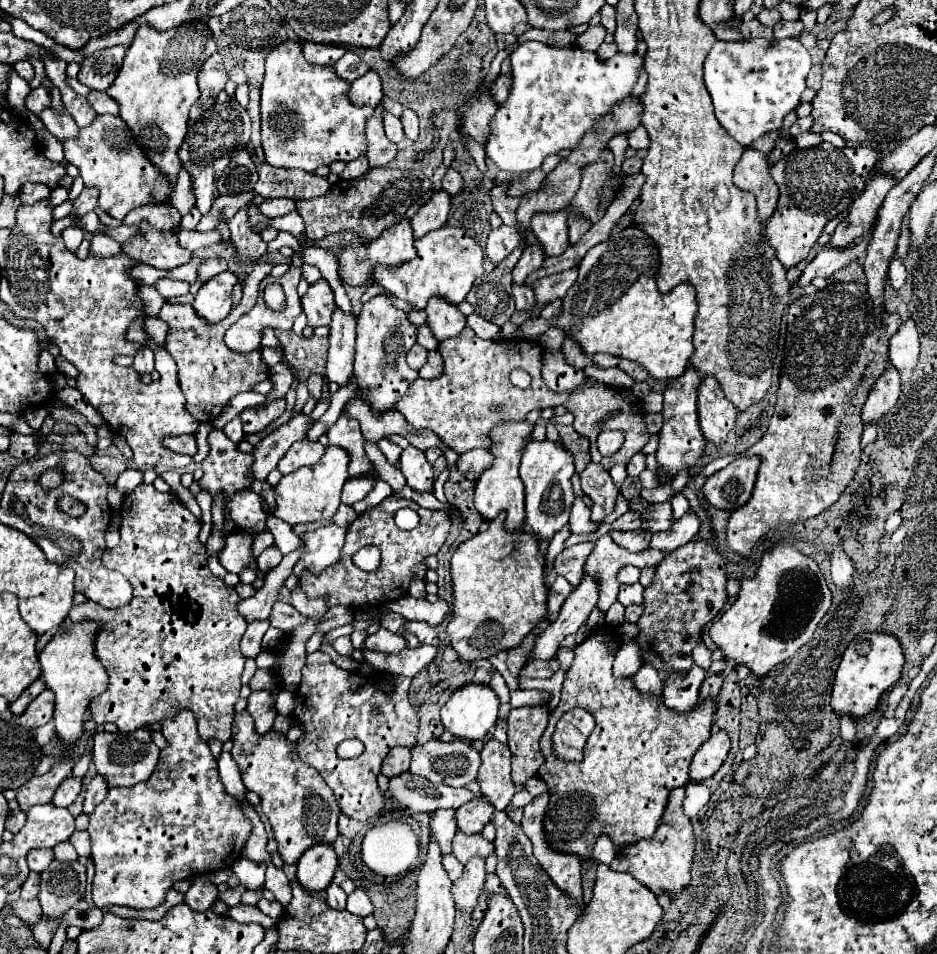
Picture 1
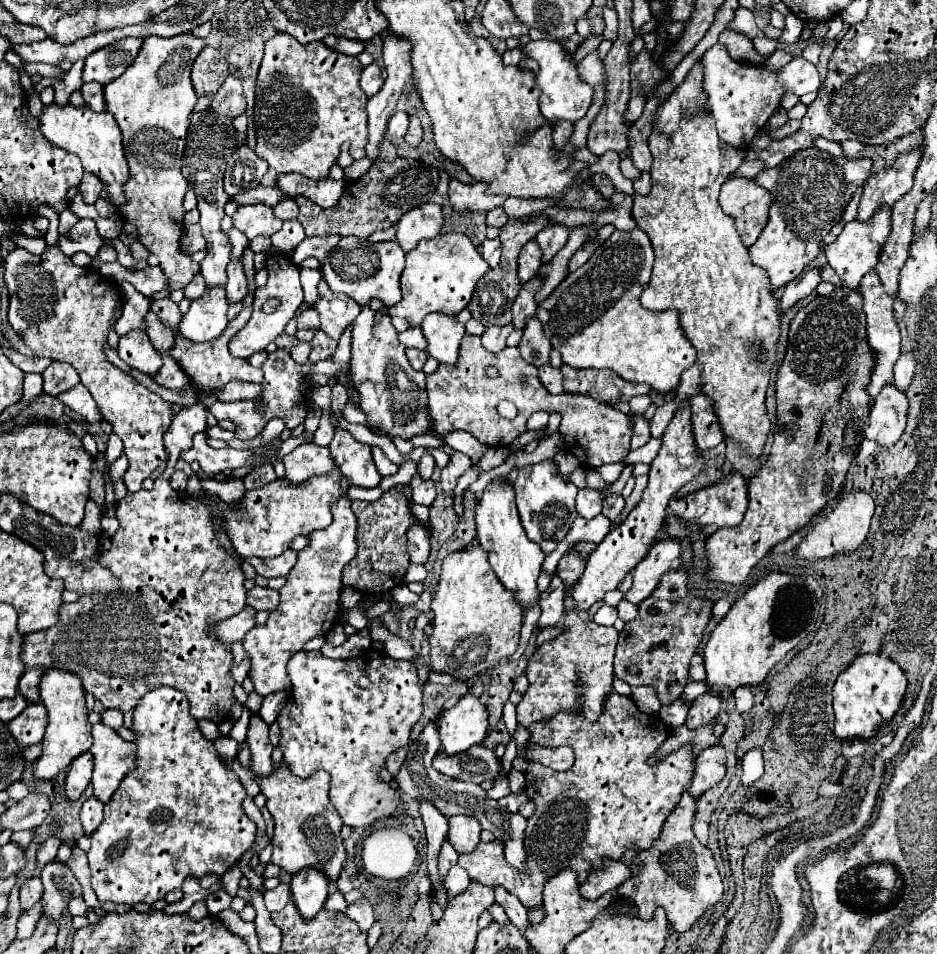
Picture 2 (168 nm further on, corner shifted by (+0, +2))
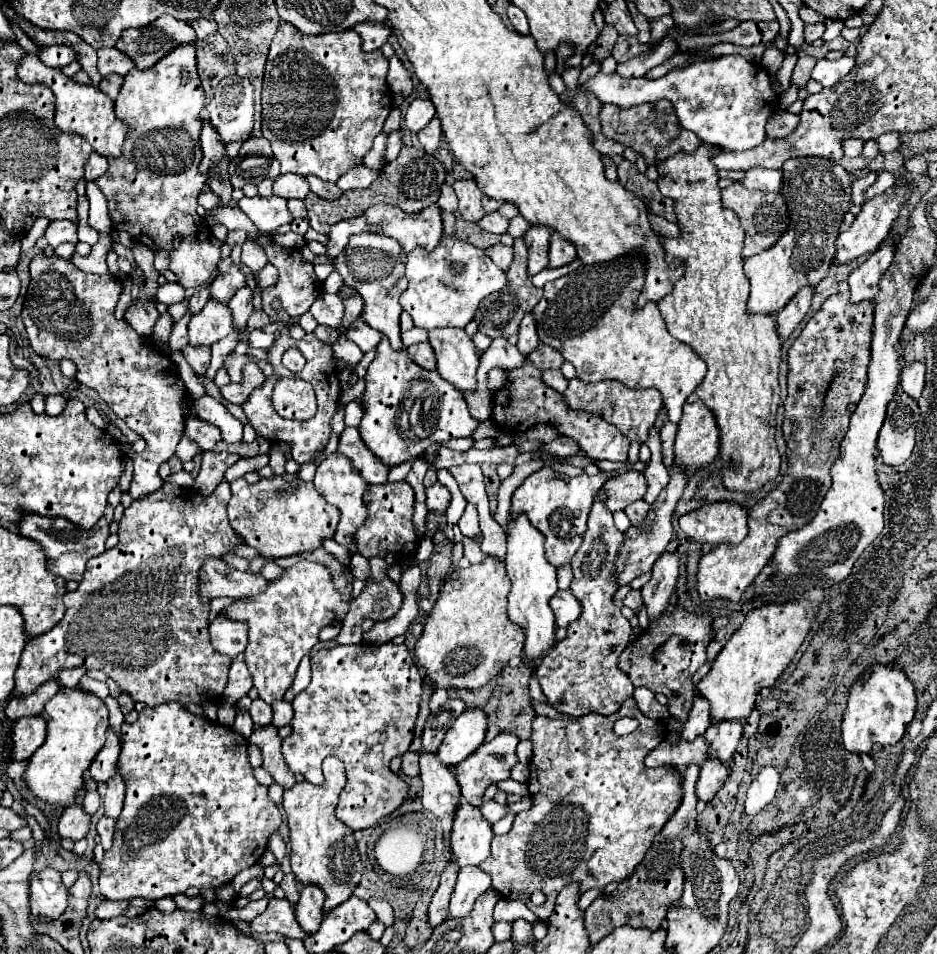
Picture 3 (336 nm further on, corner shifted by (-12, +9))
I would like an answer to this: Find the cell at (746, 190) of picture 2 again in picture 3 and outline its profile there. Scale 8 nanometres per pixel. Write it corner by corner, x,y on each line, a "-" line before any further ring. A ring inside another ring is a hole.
733,182
725,190
721,190
721,202
723,202
725,208
731,208
739,216
741,226
745,230
745,246
743,246
743,252
741,252
743,258
755,256
755,254
771,248
781,238
781,234
787,232
789,212
787,212
787,204
785,204
781,194
747,190
739,182

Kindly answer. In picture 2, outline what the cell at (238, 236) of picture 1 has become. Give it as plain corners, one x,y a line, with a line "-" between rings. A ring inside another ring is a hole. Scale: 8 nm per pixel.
243,259
231,261
227,267
227,299
229,303
241,301
247,295
247,277
243,271

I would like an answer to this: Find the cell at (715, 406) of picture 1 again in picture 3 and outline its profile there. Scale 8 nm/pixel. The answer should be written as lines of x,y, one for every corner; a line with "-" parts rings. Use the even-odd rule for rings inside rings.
703,402
683,406
683,418
679,420
679,430
677,430
677,438
673,444
673,452
675,452
673,466
683,470
685,474
689,474
691,470
707,468
709,462
713,462
717,458
717,454
719,454
719,430
717,430
715,416
711,414
711,410

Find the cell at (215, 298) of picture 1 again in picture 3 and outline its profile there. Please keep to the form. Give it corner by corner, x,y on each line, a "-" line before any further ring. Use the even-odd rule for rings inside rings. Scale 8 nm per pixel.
209,300
205,308
189,320
189,344
211,346
233,332
231,310
227,304

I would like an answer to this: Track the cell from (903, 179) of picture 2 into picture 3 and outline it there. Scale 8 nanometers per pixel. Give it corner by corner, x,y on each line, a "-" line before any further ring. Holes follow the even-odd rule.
907,184
907,186
893,186
889,188
887,192
875,196
873,200
865,202
861,212
855,216
855,222
837,236
837,254
835,254
835,264
841,266
841,264
849,264
853,260
857,260
859,256
865,256
865,254
871,254
873,250
879,248
879,244
887,238
889,230
891,230
891,224
893,220
897,218
903,202
907,202
907,198
911,196
913,192
913,184

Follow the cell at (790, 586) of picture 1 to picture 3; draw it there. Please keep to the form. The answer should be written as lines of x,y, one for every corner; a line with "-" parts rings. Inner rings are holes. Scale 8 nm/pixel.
813,588
801,596
801,600
785,604
765,604
747,614
743,626
729,638
721,654
711,662
711,670
697,684
697,692
711,704
711,722
747,720
755,696
761,688
771,688
781,672
795,658
803,638
807,636
811,622
823,600
823,590

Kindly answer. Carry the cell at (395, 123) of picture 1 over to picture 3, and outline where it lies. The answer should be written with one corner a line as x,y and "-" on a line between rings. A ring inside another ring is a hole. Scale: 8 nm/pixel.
415,98
407,112
405,112
405,126
411,130
411,132
419,132
423,130
431,120
435,118
435,106
429,102
429,100
423,100
423,98

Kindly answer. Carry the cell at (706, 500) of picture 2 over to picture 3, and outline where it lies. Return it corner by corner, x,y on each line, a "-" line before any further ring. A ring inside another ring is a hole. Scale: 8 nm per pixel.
715,502
681,516
679,526
693,542
733,546
747,536
747,510
733,502

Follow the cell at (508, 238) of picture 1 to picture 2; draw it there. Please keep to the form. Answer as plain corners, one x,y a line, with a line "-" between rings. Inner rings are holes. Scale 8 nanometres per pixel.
485,239
481,245
481,253
483,253
483,259
489,263
489,267
495,269
499,265
499,257
501,257
501,241

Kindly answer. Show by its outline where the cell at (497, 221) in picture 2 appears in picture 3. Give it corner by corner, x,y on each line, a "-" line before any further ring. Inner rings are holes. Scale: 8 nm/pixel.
491,212
491,214
483,216
477,224
479,224
485,232
491,232
491,234
503,234
503,232
507,230
509,220
503,218
499,212

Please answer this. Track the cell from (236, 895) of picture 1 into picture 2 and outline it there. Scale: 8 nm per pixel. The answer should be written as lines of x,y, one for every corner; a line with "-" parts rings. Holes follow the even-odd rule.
215,891
215,893
211,893
211,895
205,899
205,903
207,903
209,913
211,913
211,915
217,915
217,913
229,909
231,899
233,899
233,897
231,897
229,893
225,893
225,891

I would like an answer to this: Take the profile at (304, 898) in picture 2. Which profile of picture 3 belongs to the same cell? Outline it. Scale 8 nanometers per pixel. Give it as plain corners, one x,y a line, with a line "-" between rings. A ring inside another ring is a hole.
305,886
301,890
301,898
295,904
295,916
307,934
315,934
319,930
323,920
323,894
317,886

